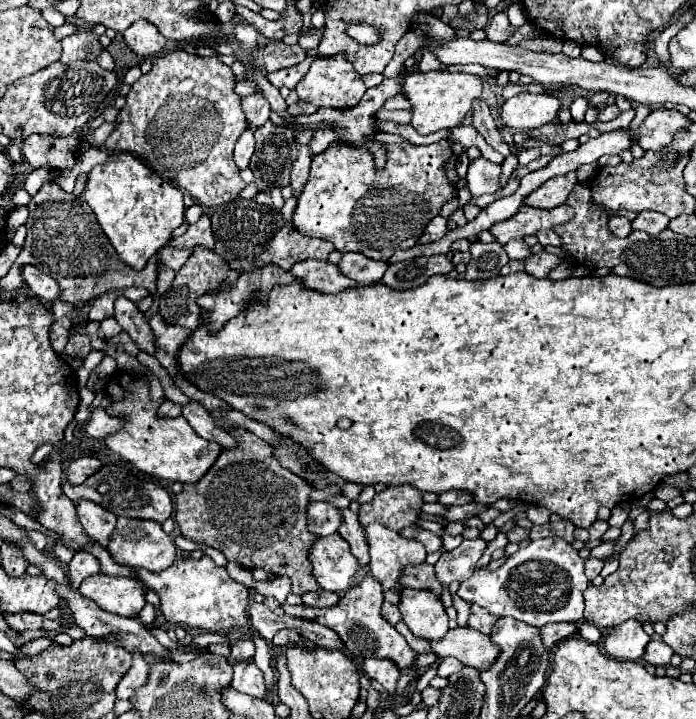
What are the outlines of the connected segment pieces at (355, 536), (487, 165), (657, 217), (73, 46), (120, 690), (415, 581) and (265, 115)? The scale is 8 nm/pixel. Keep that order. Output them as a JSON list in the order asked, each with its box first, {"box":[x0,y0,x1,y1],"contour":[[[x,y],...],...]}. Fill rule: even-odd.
[{"box":[337,508,369,566],"contour":[[[343,508],[343,522],[341,522],[337,532],[351,544],[351,552],[359,558],[359,564],[361,566],[369,564],[367,536],[365,536],[365,530],[359,524],[359,518],[357,518],[355,512],[351,512],[349,508]]]},{"box":[467,156,501,196],"contour":[[[479,156],[469,164],[467,184],[473,196],[493,194],[501,188],[501,166]]]},{"box":[631,212,669,236],"contour":[[[639,212],[637,218],[631,222],[633,230],[643,230],[651,236],[659,236],[669,224],[669,218],[659,212]]]},{"box":[61,28,103,64],"contour":[[[83,28],[63,38],[61,44],[63,44],[63,52],[61,52],[63,64],[71,64],[77,60],[97,60],[99,52],[103,50],[103,46],[99,44],[99,38]]]},{"box":[117,654,147,700],"contour":[[[133,654],[133,664],[117,686],[117,698],[129,700],[133,696],[135,688],[143,686],[145,682],[147,682],[147,664],[141,654]]]},{"box":[401,564,443,596],"contour":[[[415,564],[415,566],[405,566],[401,574],[401,584],[407,588],[415,590],[429,590],[431,594],[441,596],[443,584],[435,576],[435,568],[429,564]]]},{"box":[241,92,271,128],"contour":[[[261,92],[245,96],[241,100],[241,106],[245,110],[245,116],[247,116],[247,122],[249,122],[251,128],[257,128],[257,126],[261,126],[263,122],[269,120],[271,108],[269,108],[269,102],[261,96]]]}]

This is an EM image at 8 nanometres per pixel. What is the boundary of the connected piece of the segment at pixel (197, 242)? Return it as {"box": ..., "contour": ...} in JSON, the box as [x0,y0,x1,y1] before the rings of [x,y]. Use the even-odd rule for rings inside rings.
{"box":[168,214,213,249],"contour":[[[203,214],[195,224],[189,224],[187,232],[183,236],[171,238],[168,245],[179,249],[193,249],[193,246],[205,246],[205,248],[213,248],[213,232],[209,226],[209,216]]]}

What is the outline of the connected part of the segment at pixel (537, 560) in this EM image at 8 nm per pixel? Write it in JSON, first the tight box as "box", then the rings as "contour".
{"box":[457,538,589,628],"contour":[[[541,538],[519,548],[497,570],[477,568],[473,576],[461,582],[457,596],[475,602],[497,616],[511,616],[525,624],[543,628],[551,622],[581,622],[583,592],[589,586],[585,576],[585,560],[563,538]]]}

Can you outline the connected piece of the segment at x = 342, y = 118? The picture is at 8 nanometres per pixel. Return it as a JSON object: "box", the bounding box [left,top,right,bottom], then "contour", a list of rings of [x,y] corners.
{"box":[297,78,401,170],"contour":[[[385,78],[379,86],[369,88],[369,90],[363,94],[363,98],[359,100],[359,104],[355,104],[353,108],[347,108],[347,110],[335,110],[335,108],[325,110],[325,108],[319,108],[317,112],[313,112],[313,114],[307,116],[307,118],[297,118],[297,120],[300,124],[306,126],[315,126],[315,128],[321,128],[321,130],[333,130],[333,132],[337,132],[341,144],[371,150],[375,168],[377,168],[377,170],[383,170],[383,166],[385,166],[385,162],[387,162],[387,150],[385,150],[385,144],[383,144],[383,142],[375,140],[375,136],[379,134],[379,132],[375,130],[375,122],[377,122],[375,112],[381,110],[383,104],[385,104],[385,100],[393,98],[397,92],[401,92],[401,82],[399,82],[397,78],[391,78],[391,80]]]}

